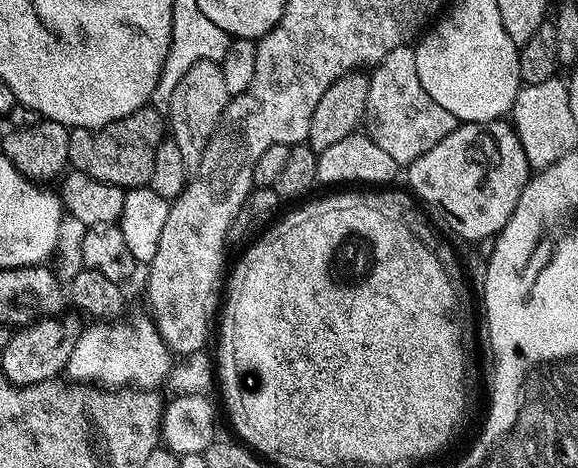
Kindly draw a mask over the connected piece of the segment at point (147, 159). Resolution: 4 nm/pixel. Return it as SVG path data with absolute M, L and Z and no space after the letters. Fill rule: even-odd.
M144 107L113 123L102 125L100 129L71 129L67 159L76 173L93 175L93 179L113 183L125 191L137 189L150 182L153 155L157 155L157 147L164 139L164 114L158 108Z

